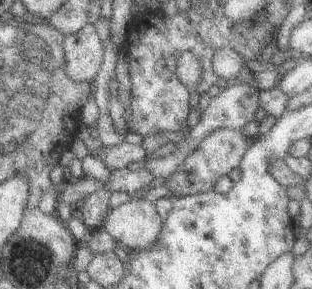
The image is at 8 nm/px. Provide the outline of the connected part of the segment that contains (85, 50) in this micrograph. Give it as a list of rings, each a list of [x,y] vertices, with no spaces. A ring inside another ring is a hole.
[[[92,24],[63,37],[64,71],[74,82],[91,82],[99,71],[103,47]]]

